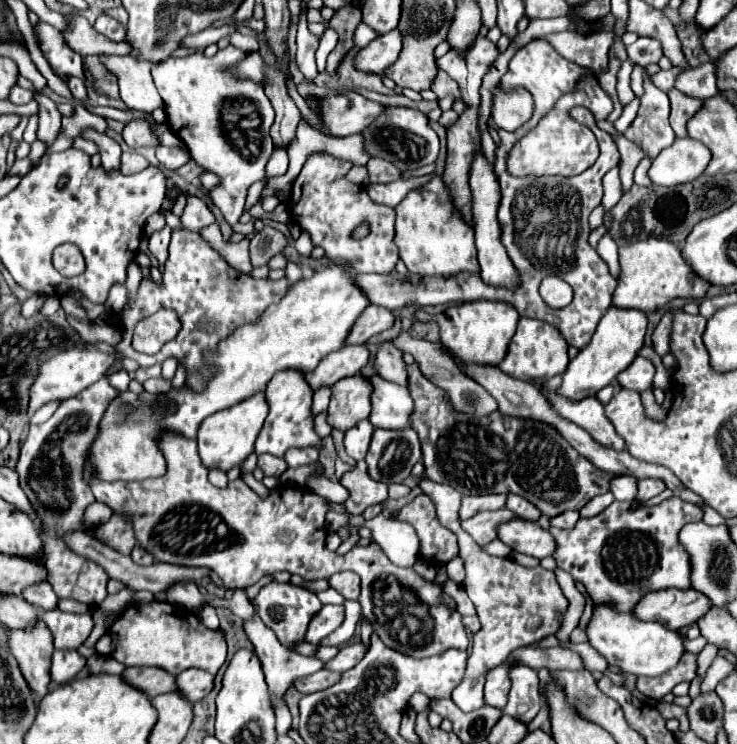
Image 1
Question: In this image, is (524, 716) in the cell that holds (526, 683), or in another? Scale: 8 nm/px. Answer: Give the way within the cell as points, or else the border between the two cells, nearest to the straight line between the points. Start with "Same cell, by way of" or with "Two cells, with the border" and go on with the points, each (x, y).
Same cell, by way of (529, 703), (532, 710)

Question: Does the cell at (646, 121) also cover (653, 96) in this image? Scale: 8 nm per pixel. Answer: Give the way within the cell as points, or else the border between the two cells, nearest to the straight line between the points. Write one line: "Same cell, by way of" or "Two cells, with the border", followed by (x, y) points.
Same cell, by way of (649, 109)

